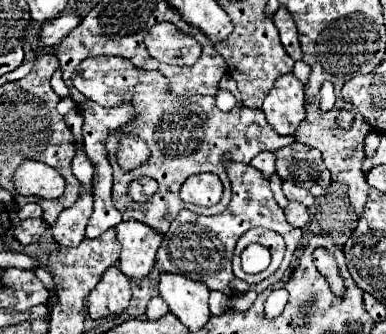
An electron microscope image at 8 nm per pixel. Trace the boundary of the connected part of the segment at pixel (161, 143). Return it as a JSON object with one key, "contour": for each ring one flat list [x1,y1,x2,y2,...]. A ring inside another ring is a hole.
{"contour":[[97,56,97,58,87,58,83,60,77,70,73,72,73,86,87,96,89,100,101,104,101,106,117,106,125,100,133,100,135,108,137,108,137,118,133,122,129,122,127,126,123,126,123,134,137,134,139,138,145,140,145,144,149,146,149,158,145,164,141,164,137,170,125,172,119,164,117,164,117,156,111,160,113,166,113,204,115,208,123,214,123,220,137,220,137,222,145,222,147,226,155,228,157,232,165,234,169,230,169,224,173,222,173,218,177,216,179,210,188,209,199,215,212,216,223,212,229,202,231,202,231,182,225,174,225,158,229,160,241,160,239,156,243,156,243,162,249,162,251,158,255,158,259,152,275,151,295,142,295,136,287,136,283,138,281,134,277,134,265,120,265,114,261,110,249,110,245,106,235,106,229,112,221,112,215,106,215,96,171,96,167,94,167,80,165,76,161,76,157,70,141,70,137,66,133,66,133,62,129,58,121,58,121,56],[199,172,213,172,221,178,225,190,223,190,223,198,217,206,204,208,193,204,183,202,179,198,179,190,181,184,185,182,185,178,199,174],[139,176,151,176,157,180,159,190,155,192,155,196,147,202,147,204,137,204,127,196,127,186,131,180,139,178]]}

